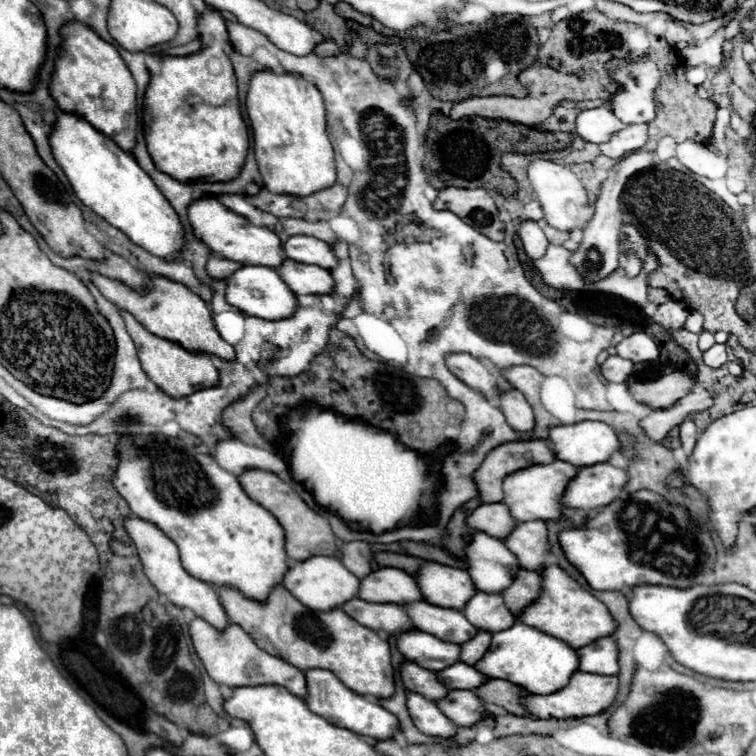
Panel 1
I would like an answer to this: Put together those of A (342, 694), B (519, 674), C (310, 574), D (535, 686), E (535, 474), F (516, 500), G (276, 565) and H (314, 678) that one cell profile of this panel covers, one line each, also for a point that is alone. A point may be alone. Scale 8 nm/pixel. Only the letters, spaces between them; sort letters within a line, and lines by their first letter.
A H
B D
C
E F
G

